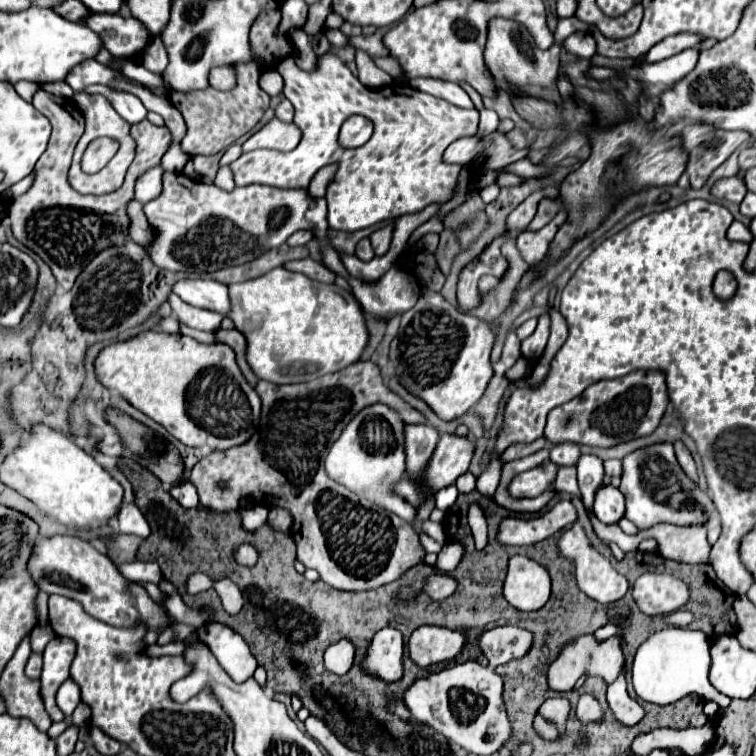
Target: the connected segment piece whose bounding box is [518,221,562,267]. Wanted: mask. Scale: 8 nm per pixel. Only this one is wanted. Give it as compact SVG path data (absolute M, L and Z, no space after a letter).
M550 221L540 231L518 235L518 249L530 267L534 267L536 263L540 263L546 257L548 247L550 247L556 231L560 229L560 225L562 225L562 221Z

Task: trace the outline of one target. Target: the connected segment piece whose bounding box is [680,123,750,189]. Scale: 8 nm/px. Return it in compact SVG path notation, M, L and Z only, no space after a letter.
M692 123L680 137L684 149L690 153L686 173L694 189L700 189L710 173L750 139L746 131L722 131L706 123Z

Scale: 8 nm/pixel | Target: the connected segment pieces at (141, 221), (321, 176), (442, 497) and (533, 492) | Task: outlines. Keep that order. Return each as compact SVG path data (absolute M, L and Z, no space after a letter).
M130 201L130 205L126 205L126 213L130 217L130 239L140 243L142 247L148 247L154 235L152 235L148 221L146 221L142 205L138 201Z
M334 165L320 169L320 173L314 177L314 181L312 181L310 187L308 187L308 195L314 197L314 199L324 197L324 193L326 193L326 185L328 185L328 181L332 179L334 173L336 173L336 167L334 167Z
M450 485L444 489L441 489L435 495L435 504L438 509L448 510L452 505L454 505L457 497L459 495L459 491L456 485Z
M548 463L524 473L518 473L510 483L508 483L508 495L512 495L514 499L522 499L522 497L538 497L542 495L548 485L554 483L556 479L556 465Z

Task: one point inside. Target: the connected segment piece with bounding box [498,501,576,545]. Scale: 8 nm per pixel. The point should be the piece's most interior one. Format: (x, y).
(512, 531)

